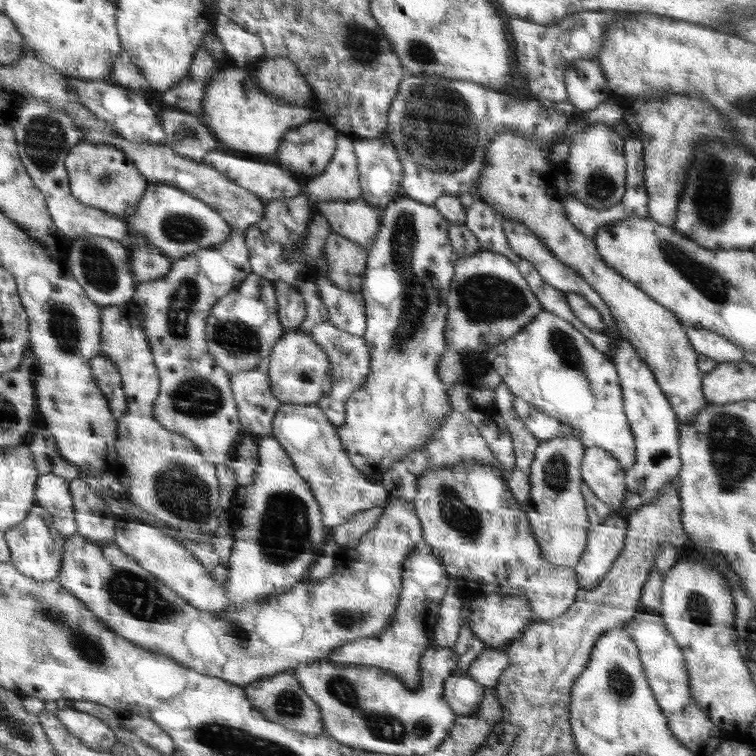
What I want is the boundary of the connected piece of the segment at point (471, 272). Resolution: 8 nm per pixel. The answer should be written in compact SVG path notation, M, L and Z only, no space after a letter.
M482 250L469 258L456 260L454 266L444 328L447 350L456 353L477 351L483 355L493 346L514 337L544 310L543 304L517 270L513 259L505 255Z

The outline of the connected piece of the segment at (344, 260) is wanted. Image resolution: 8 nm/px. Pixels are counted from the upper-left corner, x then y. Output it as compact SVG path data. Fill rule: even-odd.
M331 233L325 243L329 265L326 278L348 292L361 291L368 265L368 251L342 235Z

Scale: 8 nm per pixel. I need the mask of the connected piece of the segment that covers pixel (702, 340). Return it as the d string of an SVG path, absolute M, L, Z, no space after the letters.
M699 325L684 326L694 350L699 354L713 358L718 363L740 362L745 358L746 352L722 334L716 334Z

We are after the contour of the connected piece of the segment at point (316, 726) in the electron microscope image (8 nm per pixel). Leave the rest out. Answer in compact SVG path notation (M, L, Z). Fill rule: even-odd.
M291 671L264 678L259 682L251 683L243 687L246 694L253 702L254 709L258 709L270 718L271 722L281 724L289 730L296 730L303 734L322 734L321 707L305 692L298 678Z

